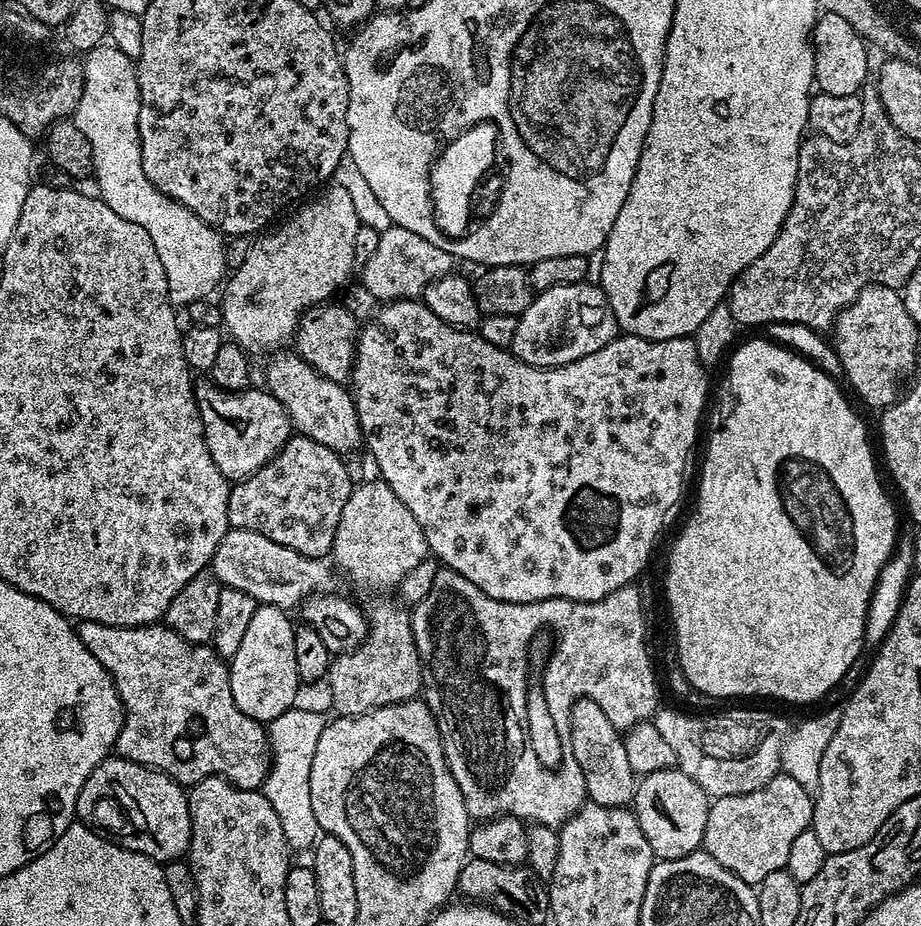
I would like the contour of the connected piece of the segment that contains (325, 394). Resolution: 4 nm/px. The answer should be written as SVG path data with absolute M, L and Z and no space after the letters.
M280 350L268 364L267 391L272 393L286 410L293 429L301 436L314 438L330 450L341 454L352 452L362 444L356 402L343 383L331 381L312 365L308 365L295 351Z

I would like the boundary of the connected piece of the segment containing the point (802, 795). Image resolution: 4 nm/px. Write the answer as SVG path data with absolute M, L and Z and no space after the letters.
M783 774L770 778L770 782L766 782L766 786L758 790L750 790L746 794L715 797L708 806L703 851L709 852L719 864L726 866L726 870L742 878L742 882L758 886L762 878L787 869L794 841L798 839L798 834L802 834L802 830L806 830L812 823L813 799L813 793L802 790L802 786L794 782L794 778Z

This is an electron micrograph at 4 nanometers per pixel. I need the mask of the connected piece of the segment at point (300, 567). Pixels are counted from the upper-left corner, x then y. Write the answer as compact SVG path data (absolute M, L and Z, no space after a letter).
M229 527L222 542L218 542L218 550L214 550L212 555L210 571L219 578L223 587L250 594L257 605L269 604L285 610L299 609L308 597L333 587L334 568L327 559L298 554L298 550L290 550L290 546L270 542L266 534L241 528Z

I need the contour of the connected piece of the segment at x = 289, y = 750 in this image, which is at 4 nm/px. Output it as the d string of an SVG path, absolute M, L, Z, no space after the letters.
M293 706L286 714L278 714L267 725L270 763L268 777L264 779L264 797L274 806L278 822L282 822L282 834L286 834L289 849L311 849L318 839L320 827L314 818L314 806L310 802L310 766L314 762L314 750L318 750L318 738L326 723L312 708Z

